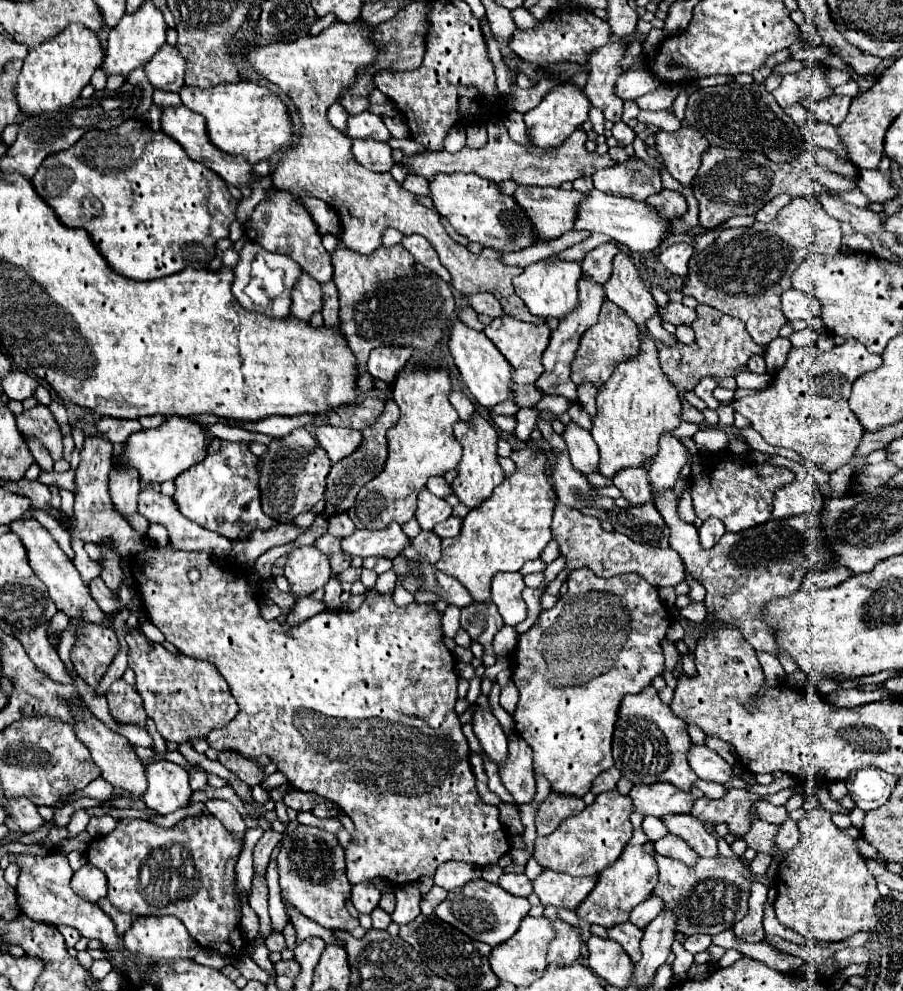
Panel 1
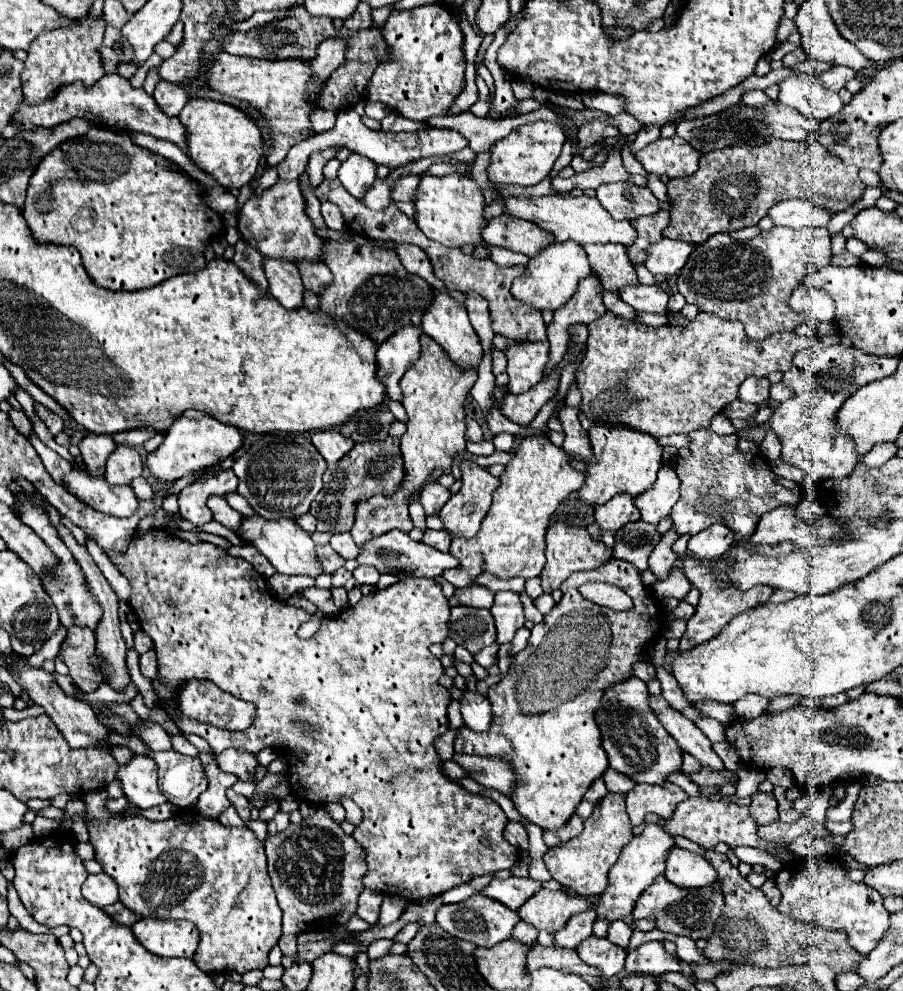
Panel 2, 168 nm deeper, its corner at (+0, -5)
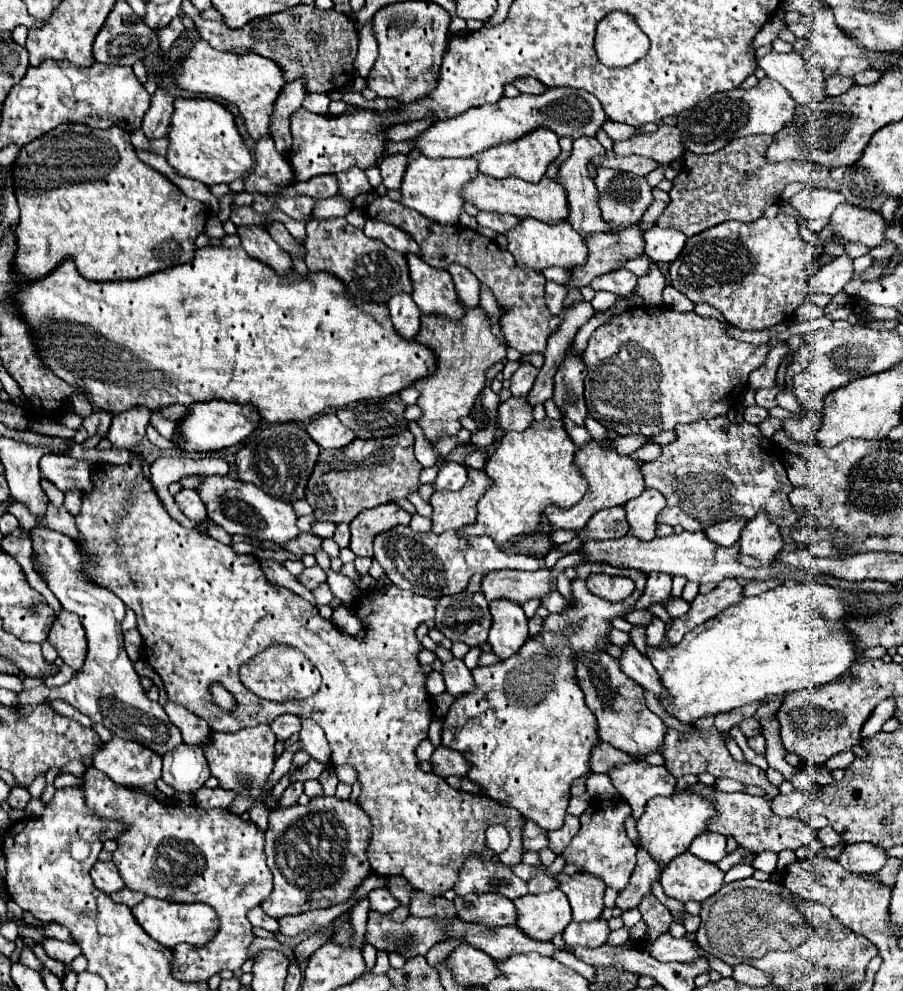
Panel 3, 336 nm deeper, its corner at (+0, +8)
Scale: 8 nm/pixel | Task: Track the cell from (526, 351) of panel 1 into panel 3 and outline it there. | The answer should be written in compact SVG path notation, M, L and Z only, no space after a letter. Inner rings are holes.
M521 363L519 369L515 371L515 375L511 377L511 387L509 389L511 389L513 397L525 397L531 391L537 373L539 371L531 363Z

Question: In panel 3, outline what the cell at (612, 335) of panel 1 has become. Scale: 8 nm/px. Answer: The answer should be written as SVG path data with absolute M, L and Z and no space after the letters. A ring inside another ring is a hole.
M633 307L633 309L627 309L625 313L613 317L611 323L599 327L591 335L589 345L583 353L583 361L585 361L587 371L589 371L587 377L585 377L585 401L587 401L589 415L619 437L625 437L625 435L657 435L661 431L673 431L675 425L679 425L679 423L695 423L699 419L713 419L713 417L719 417L719 415L725 417L727 411L733 407L735 391L739 387L741 387L741 391L747 387L749 373L755 371L757 367L761 367L761 363L765 363L771 347L773 347L773 341L767 343L767 345L749 345L749 343L735 341L735 339L725 335L725 323L715 321L715 319L703 319L703 317L695 315L693 311L691 313L679 313L679 311L669 309L669 307Z

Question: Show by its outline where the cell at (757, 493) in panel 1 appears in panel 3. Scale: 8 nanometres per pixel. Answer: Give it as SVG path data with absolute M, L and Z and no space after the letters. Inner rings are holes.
M717 417L679 425L675 433L677 439L669 445L663 445L661 455L655 461L641 465L645 487L657 489L667 499L667 505L659 513L659 523L673 527L681 525L685 531L705 531L707 527L737 515L753 519L759 511L765 511L767 517L779 527L791 527L799 519L787 499L787 495L793 491L793 485L789 483L783 465L783 449L771 439L765 439L755 425L747 421L731 423L727 417Z

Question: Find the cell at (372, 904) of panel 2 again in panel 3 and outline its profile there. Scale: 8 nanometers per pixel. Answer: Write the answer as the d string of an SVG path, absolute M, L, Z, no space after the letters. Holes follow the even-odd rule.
M387 887L369 891L369 899L371 899L371 909L379 911L379 913L391 913L393 909L399 907L397 899L391 895L391 891Z

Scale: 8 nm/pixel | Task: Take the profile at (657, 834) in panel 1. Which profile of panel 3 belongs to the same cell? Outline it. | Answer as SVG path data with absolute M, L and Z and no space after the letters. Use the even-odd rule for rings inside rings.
M705 833L699 835L691 847L689 853L693 853L695 857L709 861L709 863L717 863L725 857L725 837L719 833Z

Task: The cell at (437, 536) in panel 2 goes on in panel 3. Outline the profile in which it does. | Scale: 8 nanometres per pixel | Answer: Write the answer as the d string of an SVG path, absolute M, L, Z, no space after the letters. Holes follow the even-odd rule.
M413 515L409 527L415 531L415 533L423 533L423 531L431 531L431 519L427 517L421 517L421 515Z

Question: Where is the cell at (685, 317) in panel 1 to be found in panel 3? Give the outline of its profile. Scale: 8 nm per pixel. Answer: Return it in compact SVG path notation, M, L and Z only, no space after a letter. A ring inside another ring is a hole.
M617 269L611 273L599 275L591 281L591 287L595 291L609 291L615 295L629 295L633 293L635 285L637 285L637 277L627 269Z

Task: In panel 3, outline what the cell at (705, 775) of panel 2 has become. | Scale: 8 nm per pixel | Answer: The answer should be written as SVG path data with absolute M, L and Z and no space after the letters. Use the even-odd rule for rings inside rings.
M691 727L687 733L679 733L675 729L667 729L665 733L665 739L657 751L663 759L665 759L665 767L667 771L673 775L673 777L683 777L683 775L699 775L699 773L711 773L713 777L729 777L729 779L735 779L735 781L741 781L745 785L755 785L755 787L761 787L767 791L767 797L773 799L779 791L775 785L771 785L765 777L765 771L755 767L755 765L749 765L749 763L743 763L743 761L735 761L731 757L731 753L727 751L725 747L725 741L721 737L721 733L713 727L713 729L697 729L697 727Z

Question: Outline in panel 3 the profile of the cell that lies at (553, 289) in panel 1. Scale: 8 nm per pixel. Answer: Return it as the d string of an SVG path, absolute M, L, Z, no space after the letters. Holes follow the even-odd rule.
M523 217L517 227L505 233L505 237L507 237L507 249L515 255L517 265L525 265L529 269L543 271L553 265L563 267L563 269L573 269L585 263L587 259L587 247L583 243L583 237L571 227L569 221L549 225L533 217Z

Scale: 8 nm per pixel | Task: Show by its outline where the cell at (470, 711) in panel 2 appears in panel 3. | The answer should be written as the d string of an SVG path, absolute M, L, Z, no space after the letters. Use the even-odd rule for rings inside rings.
M451 659L451 661L443 663L441 675L445 679L447 693L451 693L455 697L473 689L473 677L471 677L471 671L465 667L463 659Z

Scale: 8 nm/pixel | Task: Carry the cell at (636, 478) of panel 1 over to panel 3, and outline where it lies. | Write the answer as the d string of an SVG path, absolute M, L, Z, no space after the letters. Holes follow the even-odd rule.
M611 507L609 511L599 511L593 519L579 531L581 539L621 539L629 531L625 523L625 509Z

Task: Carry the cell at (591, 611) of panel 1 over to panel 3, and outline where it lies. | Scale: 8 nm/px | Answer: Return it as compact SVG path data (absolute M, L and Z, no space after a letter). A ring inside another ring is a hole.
M585 563L577 567L577 573L579 579L573 581L575 605L571 605L561 615L549 615L543 621L543 633L539 637L531 637L529 643L517 655L493 663L489 667L475 667L471 671L475 687L453 701L447 715L443 717L443 731L441 731L441 745L459 751L471 763L467 777L483 791L483 795L495 799L501 805L517 809L523 817L531 819L545 831L553 831L563 825L563 817L569 803L569 787L575 779L589 773L589 755L599 741L593 723L593 713L585 707L581 689L573 679L571 655L575 655L573 651L581 649L603 651L603 645L607 643L605 635L611 629L609 623L611 617L625 617L629 611L633 611L635 601L643 593L643 591L633 591L633 595L629 595L627 599L611 603L603 597L595 597L585 587L585 581L593 573L621 575L621 569L601 567L597 563Z

